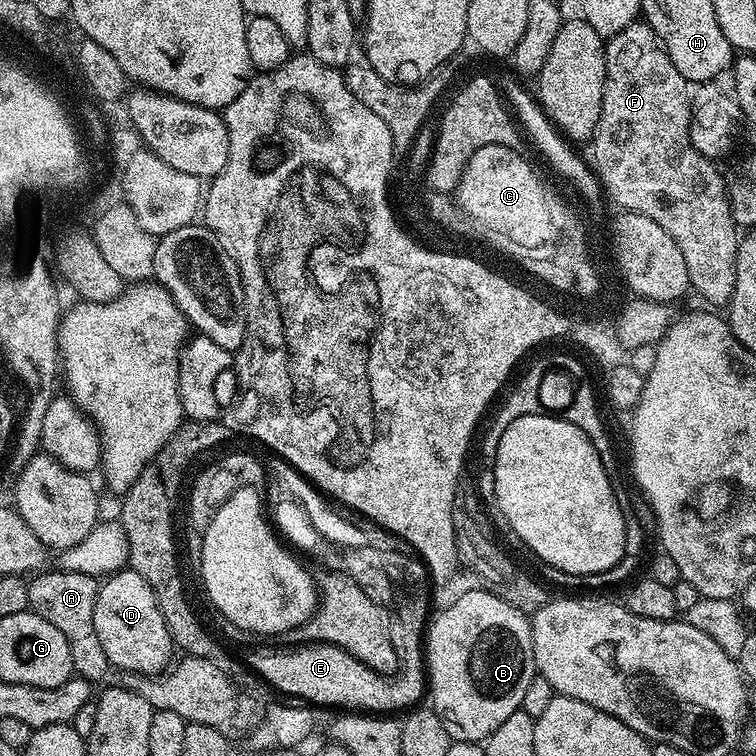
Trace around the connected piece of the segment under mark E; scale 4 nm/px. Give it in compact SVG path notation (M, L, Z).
M352 548L338 550L333 559L336 571L343 572L355 584L362 586L362 590L366 590L366 594L370 594L370 598L390 614L390 630L400 671L395 676L383 676L358 662L354 654L346 654L346 650L329 644L277 649L256 646L248 656L249 666L274 691L284 695L281 697L304 701L312 706L325 704L328 708L355 710L363 714L398 714L394 712L419 705L420 695L423 697L426 692L426 625L430 620L430 577L423 560L415 555Z

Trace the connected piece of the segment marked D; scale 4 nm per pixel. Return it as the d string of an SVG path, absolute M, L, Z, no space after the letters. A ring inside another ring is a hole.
M125 567L123 570L112 573L100 584L100 589L94 602L94 630L98 633L98 642L102 642L102 650L106 650L106 658L113 669L121 668L124 674L139 674L154 676L173 663L174 645L172 635L162 618L162 610L156 601L154 590L134 569Z

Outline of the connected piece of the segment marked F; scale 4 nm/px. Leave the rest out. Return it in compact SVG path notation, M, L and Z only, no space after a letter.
M647 22L631 24L626 26L626 30L607 37L604 45L604 57L606 58L606 82L604 83L604 93L602 94L602 114L598 114L598 126L592 131L590 141L590 147L592 147L590 164L600 180L603 194L611 203L613 200L617 204L617 209L625 212L637 212L646 218L654 218L654 222L658 222L658 226L662 226L662 230L666 230L666 234L670 234L670 238L674 238L674 242L678 242L678 250L682 250L682 258L686 262L686 274L688 275L691 291L693 293L697 292L708 303L705 305L716 306L712 304L720 304L720 306L726 306L734 294L738 226L730 214L730 202L728 201L725 177L723 175L720 177L719 170L715 168L717 165L711 159L700 154L695 149L695 146L691 144L693 93L690 91L690 82L686 78L682 78L682 74L678 74L678 70L674 67L674 62L670 62L662 42L654 34L654 30Z

